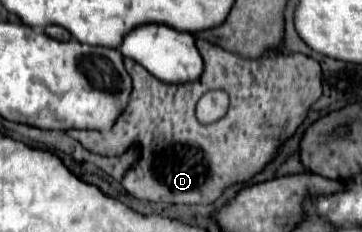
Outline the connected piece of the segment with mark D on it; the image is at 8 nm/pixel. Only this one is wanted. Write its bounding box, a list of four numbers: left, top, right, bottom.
[66,39,322,203]

